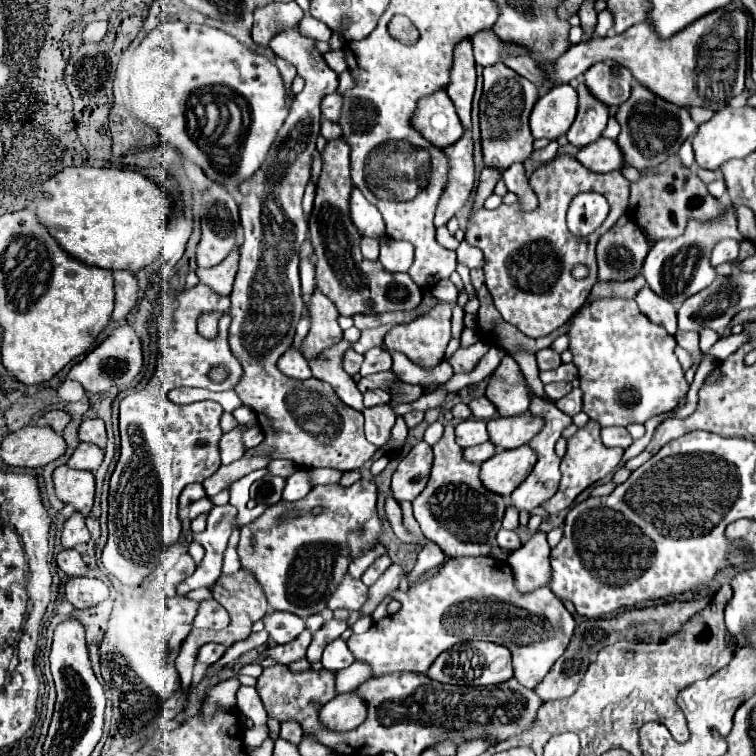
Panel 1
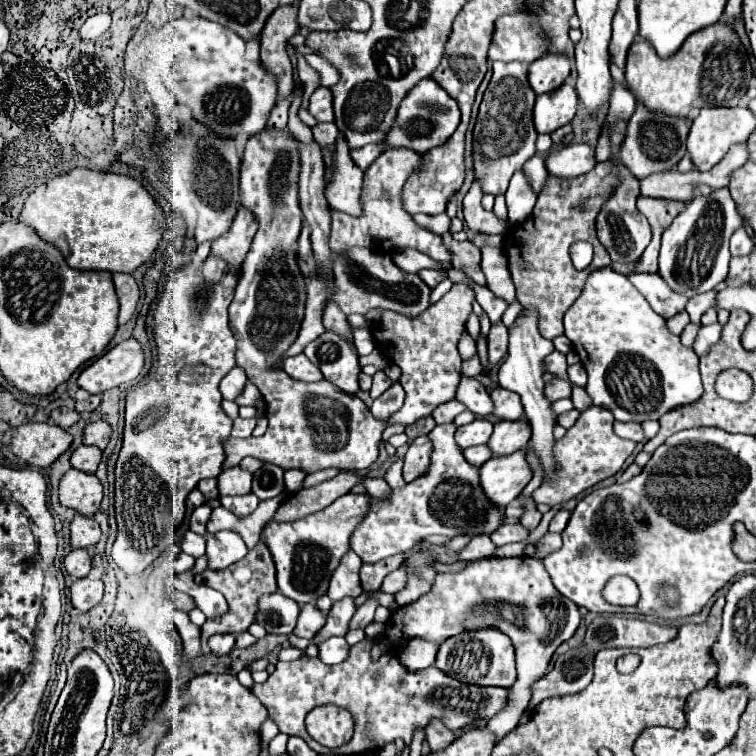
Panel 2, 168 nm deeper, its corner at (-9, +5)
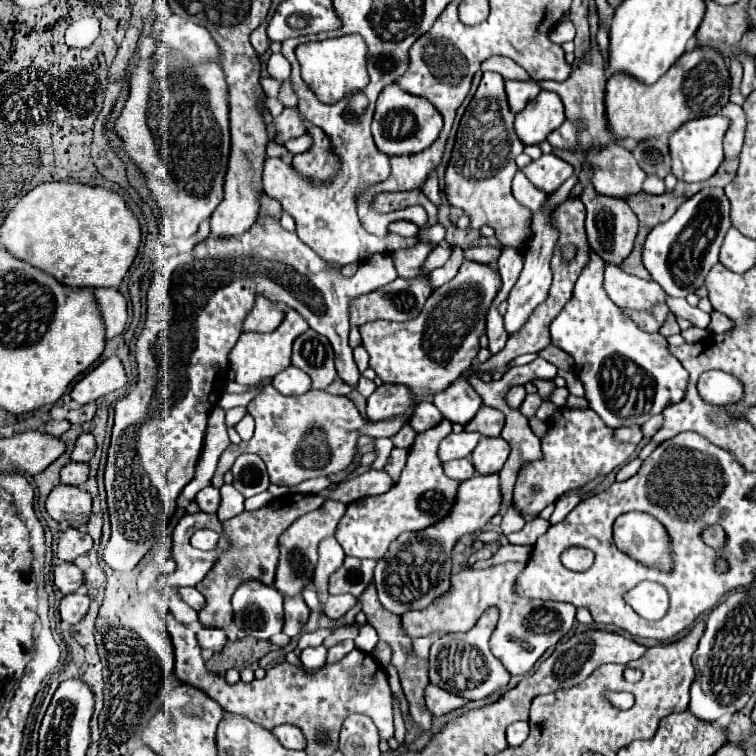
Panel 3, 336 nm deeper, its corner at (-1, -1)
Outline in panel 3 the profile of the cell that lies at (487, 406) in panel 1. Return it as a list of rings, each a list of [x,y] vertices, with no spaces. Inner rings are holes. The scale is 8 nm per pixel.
[[[457,379],[445,391],[433,397],[433,405],[443,413],[451,423],[467,425],[481,407],[481,397],[469,385],[467,379]]]

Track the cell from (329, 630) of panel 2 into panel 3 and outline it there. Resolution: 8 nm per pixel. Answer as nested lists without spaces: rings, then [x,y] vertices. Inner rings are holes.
[[[345,593],[345,595],[331,595],[327,597],[325,605],[323,605],[323,613],[329,617],[329,619],[339,619],[343,617],[351,607],[355,607],[357,603],[357,597]]]

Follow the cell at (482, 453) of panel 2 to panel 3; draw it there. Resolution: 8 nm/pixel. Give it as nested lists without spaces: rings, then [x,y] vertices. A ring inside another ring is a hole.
[[[455,459],[455,461],[449,461],[449,463],[443,463],[443,471],[449,479],[455,479],[455,481],[465,481],[465,479],[471,479],[475,475],[475,469],[471,465],[469,459]]]

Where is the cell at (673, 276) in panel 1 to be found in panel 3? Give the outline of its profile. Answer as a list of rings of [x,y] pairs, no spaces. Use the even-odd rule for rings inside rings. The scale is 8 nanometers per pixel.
[[[705,187],[689,197],[671,219],[655,225],[643,245],[643,265],[649,275],[663,287],[667,295],[687,297],[695,293],[709,273],[719,263],[719,249],[725,233],[731,229],[731,205],[721,187]]]

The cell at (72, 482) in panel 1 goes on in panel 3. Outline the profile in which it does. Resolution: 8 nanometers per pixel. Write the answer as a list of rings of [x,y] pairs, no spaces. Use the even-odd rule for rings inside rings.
[[[57,485],[49,493],[45,509],[47,509],[47,515],[57,523],[67,521],[69,527],[81,529],[83,525],[87,525],[91,515],[91,495],[77,487]]]

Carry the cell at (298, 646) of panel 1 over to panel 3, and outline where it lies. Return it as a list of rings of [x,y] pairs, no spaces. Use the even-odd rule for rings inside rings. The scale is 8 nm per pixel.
[[[285,597],[285,623],[283,623],[283,633],[293,637],[301,633],[303,625],[309,619],[309,607],[305,605],[303,597]]]

